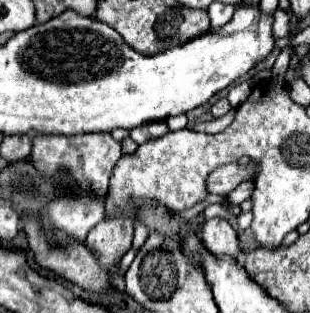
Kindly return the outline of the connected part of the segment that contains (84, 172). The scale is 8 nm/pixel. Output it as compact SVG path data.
M87 133L87 135L35 135L31 161L43 175L53 175L59 167L67 169L71 181L83 183L87 189L107 189L111 171L121 157L121 143L109 133Z

